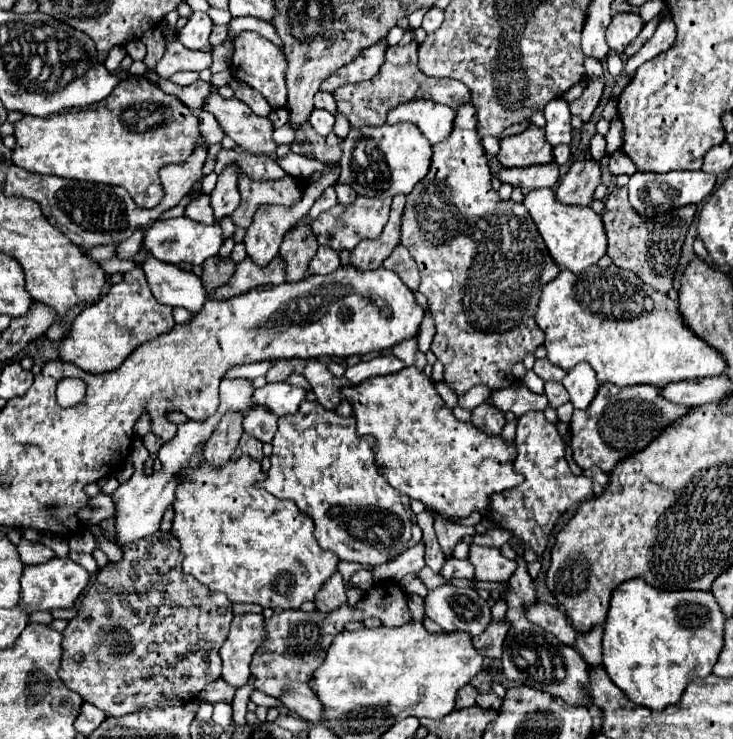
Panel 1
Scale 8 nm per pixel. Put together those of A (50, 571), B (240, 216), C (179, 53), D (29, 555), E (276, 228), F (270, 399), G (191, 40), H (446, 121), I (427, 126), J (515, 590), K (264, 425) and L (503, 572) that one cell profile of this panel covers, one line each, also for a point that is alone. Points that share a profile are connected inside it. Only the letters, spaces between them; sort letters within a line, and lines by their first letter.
A
B
C
D
E
F
G
H I
J
K
L

